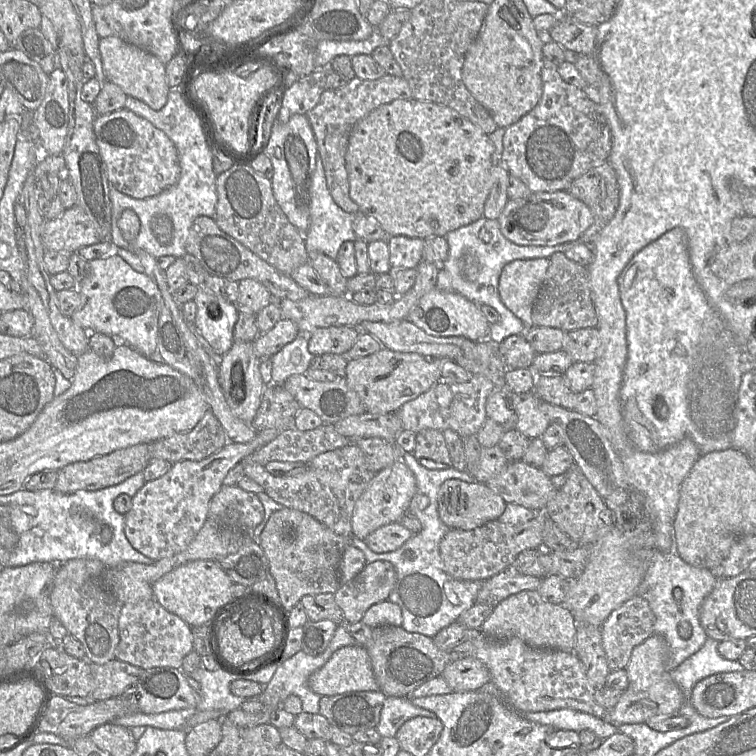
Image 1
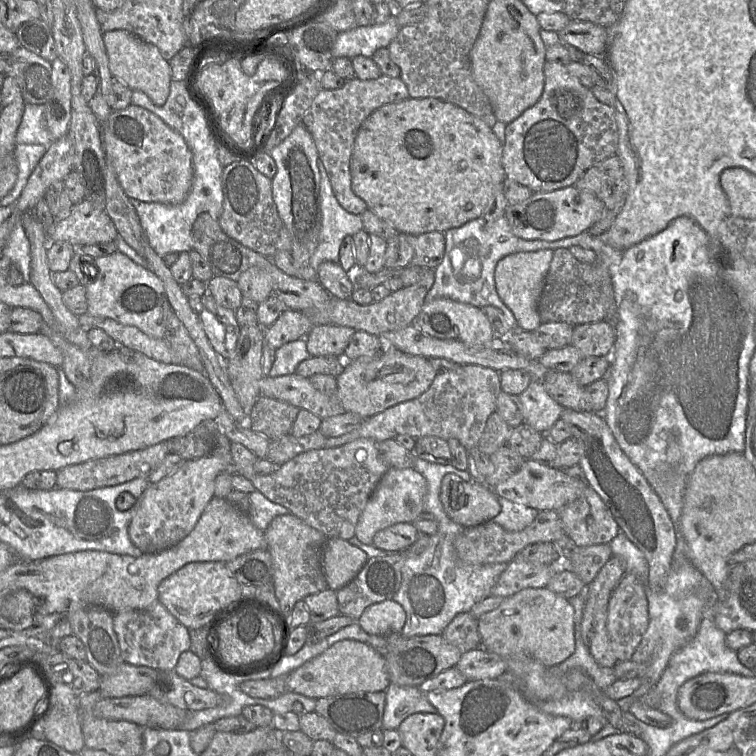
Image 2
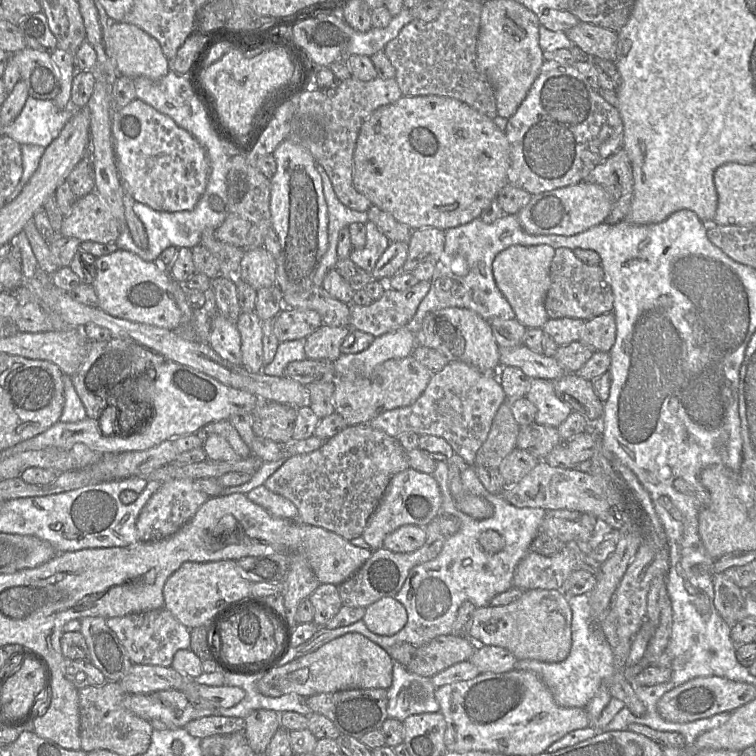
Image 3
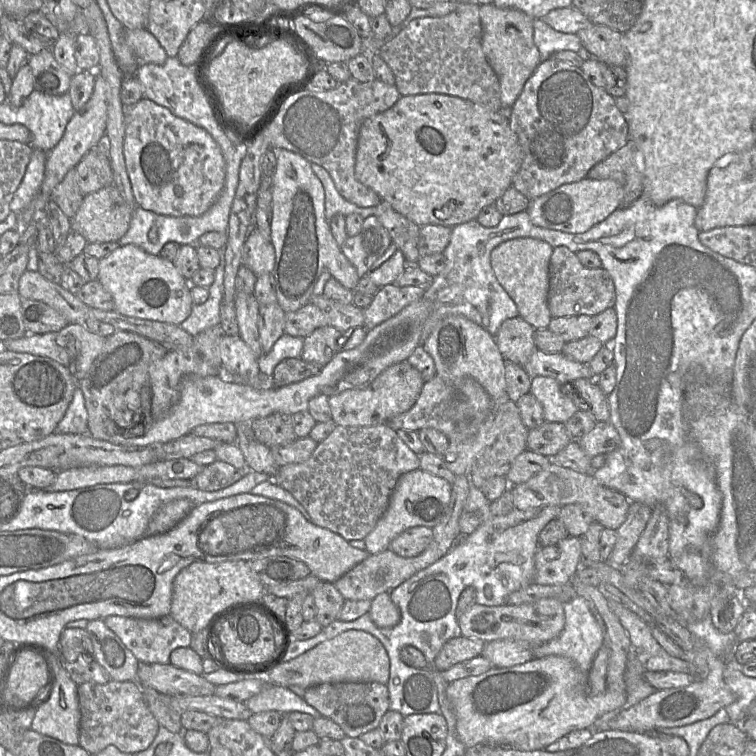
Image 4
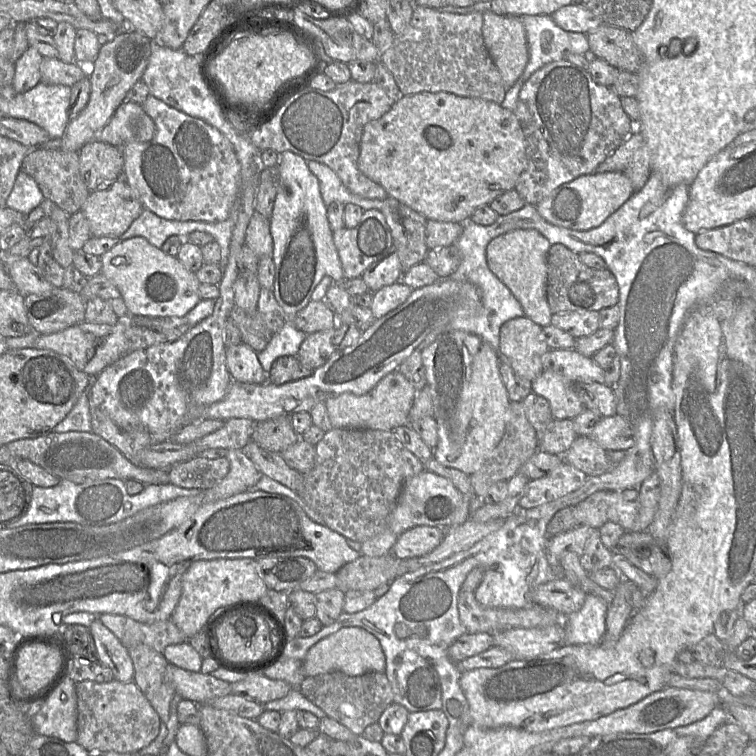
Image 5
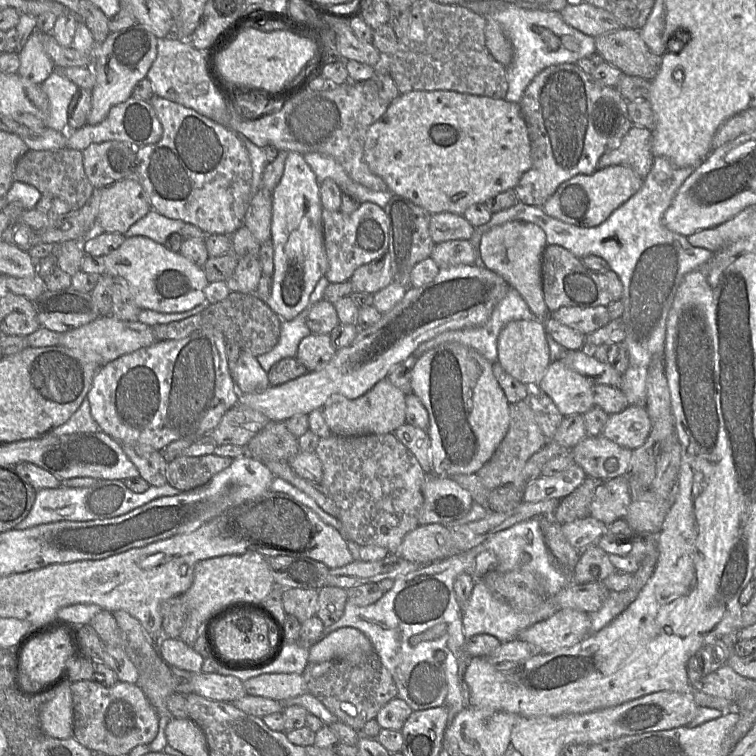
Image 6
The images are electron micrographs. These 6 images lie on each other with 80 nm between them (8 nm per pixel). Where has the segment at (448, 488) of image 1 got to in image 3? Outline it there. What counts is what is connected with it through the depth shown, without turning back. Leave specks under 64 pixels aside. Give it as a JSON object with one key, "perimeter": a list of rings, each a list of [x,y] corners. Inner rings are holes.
{"perimeter":[[[452,460],[448,463],[448,487],[458,510],[475,519],[487,519],[494,513],[493,505],[484,497],[475,495],[464,488],[461,480],[461,469]]]}

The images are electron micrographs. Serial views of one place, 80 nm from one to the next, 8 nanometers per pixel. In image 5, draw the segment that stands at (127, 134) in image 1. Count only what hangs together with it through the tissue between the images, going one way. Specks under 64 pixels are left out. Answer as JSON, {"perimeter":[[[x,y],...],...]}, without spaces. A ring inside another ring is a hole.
{"perimeter":[[[149,95],[142,108],[154,121],[155,136],[148,142],[133,142],[123,150],[123,179],[141,201],[144,209],[155,215],[177,221],[217,223],[226,220],[240,194],[241,166],[232,143],[204,120],[189,116]]]}

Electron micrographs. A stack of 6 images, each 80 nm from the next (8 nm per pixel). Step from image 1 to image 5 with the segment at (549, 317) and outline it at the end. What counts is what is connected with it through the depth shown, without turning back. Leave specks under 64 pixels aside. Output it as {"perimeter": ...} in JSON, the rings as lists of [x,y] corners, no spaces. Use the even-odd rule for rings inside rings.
{"perimeter":[[[553,244],[547,257],[547,302],[552,314],[580,311],[600,311],[617,305],[619,286],[606,267],[593,269],[585,265],[577,253],[563,244]]]}

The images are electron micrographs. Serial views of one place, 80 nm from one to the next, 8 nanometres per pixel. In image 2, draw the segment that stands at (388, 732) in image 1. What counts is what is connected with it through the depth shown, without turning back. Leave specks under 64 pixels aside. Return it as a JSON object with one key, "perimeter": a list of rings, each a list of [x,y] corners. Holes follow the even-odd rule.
{"perimeter":[[[391,683],[386,689],[382,730],[397,730],[401,722],[414,713],[437,713],[426,694],[416,686]]]}

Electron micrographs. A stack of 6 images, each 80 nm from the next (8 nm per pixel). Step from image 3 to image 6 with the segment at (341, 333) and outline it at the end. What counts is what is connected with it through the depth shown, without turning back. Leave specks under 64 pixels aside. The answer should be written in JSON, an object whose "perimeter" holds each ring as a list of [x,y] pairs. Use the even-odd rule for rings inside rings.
{"perimeter":[[[310,333],[299,343],[295,357],[308,372],[313,372],[326,365],[333,358],[335,352],[330,334]]]}

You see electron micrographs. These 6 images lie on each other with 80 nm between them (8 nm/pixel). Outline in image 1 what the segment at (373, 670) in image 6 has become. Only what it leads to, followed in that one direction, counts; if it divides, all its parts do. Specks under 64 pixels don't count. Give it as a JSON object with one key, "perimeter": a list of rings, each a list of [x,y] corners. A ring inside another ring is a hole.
{"perimeter":[[[355,691],[322,696],[319,701],[319,714],[324,716],[330,725],[353,735],[359,731],[376,728],[385,699],[386,696],[381,691]]]}

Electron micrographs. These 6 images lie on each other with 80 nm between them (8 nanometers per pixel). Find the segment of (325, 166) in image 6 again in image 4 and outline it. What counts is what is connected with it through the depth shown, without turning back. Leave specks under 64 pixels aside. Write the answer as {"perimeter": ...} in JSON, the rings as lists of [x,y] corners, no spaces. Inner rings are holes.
{"perimeter":[[[311,163],[311,168],[324,188],[325,215],[328,223],[336,214],[346,217],[349,214],[356,213],[361,215],[363,219],[375,215],[376,208],[374,206],[363,208],[345,200],[338,193],[330,174],[322,166]]]}

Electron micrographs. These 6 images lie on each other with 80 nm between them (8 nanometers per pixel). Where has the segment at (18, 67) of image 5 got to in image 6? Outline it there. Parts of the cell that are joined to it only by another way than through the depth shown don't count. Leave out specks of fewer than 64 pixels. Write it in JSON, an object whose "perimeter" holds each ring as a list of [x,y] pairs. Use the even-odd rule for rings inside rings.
{"perimeter":[[[35,30],[19,51],[20,65],[17,73],[35,84],[41,84],[55,70],[55,64],[44,50],[41,34]]]}

